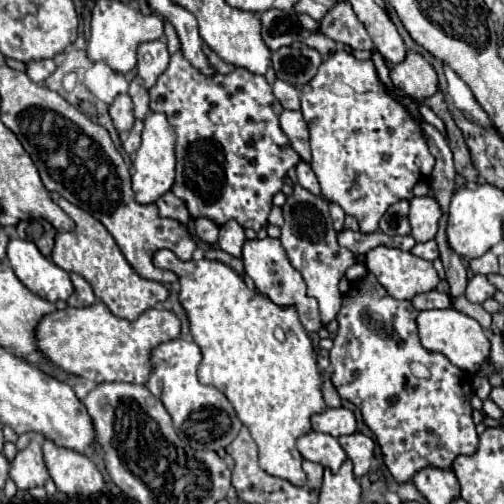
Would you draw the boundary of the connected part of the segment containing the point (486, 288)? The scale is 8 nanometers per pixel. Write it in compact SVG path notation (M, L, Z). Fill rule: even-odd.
M474 275L468 281L468 287L466 287L464 295L472 303L484 303L486 299L494 297L494 293L496 293L496 287L486 279L486 275Z

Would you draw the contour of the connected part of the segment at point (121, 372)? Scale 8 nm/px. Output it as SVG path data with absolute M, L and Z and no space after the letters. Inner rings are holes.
M96 301L94 305L82 309L66 307L64 311L44 315L36 327L36 345L52 367L58 367L80 379L94 383L122 381L144 385L152 371L152 365L148 363L148 351L160 343L176 339L178 335L180 321L172 311L148 309L132 323L112 315L102 301Z

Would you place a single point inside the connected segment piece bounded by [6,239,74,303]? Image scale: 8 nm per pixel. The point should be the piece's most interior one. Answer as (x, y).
(38, 273)

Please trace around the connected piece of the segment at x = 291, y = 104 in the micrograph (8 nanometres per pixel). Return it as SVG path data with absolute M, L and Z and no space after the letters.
M276 79L272 89L274 89L274 97L282 103L284 109L292 109L292 111L300 109L300 93L294 85L288 85L288 83Z

